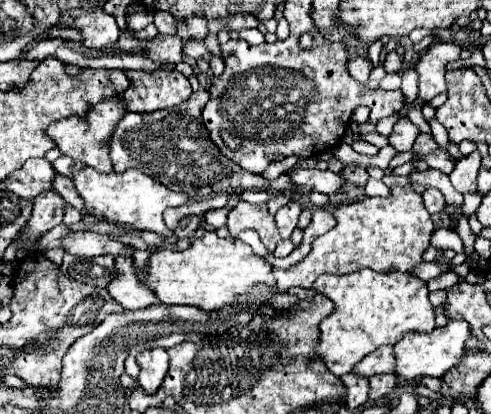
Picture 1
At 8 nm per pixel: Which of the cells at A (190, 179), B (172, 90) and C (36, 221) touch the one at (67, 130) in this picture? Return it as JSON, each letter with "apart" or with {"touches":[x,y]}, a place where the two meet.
{"A":{"touches":[109,140]},"B":{"touches":[122,103]},"C":"apart"}

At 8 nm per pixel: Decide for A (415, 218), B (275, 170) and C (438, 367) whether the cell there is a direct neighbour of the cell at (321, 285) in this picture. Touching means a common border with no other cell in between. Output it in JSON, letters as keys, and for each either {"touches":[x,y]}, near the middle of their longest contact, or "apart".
{"A":{"touches":[358,269]},"B":"apart","C":{"touches":[415,330]}}

